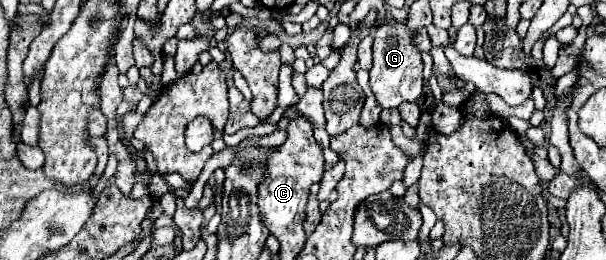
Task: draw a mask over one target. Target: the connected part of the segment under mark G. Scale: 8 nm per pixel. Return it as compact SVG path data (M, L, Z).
M394 18L374 30L374 64L370 68L370 90L376 96L376 102L388 110L396 108L402 102L414 102L422 94L422 58L420 50L412 46L414 30L408 30L404 22Z

